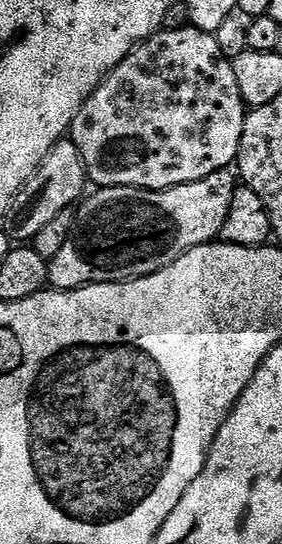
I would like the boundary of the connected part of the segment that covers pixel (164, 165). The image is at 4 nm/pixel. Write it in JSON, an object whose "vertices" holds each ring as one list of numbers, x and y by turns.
{"vertices":[[192,26,167,31,159,29,153,35,143,39,133,51,120,61,102,79,102,84,84,101,84,105,76,113,70,123,68,138,80,149,82,163,86,167,86,178,95,188,103,187,141,187,143,191,163,191,176,185,184,185,192,181,200,181,217,171,227,170,237,160,240,149,240,137,244,133,244,121,248,114,246,103,240,97,240,85,236,85,234,64,222,52,218,44,219,36,209,31,201,31]]}

